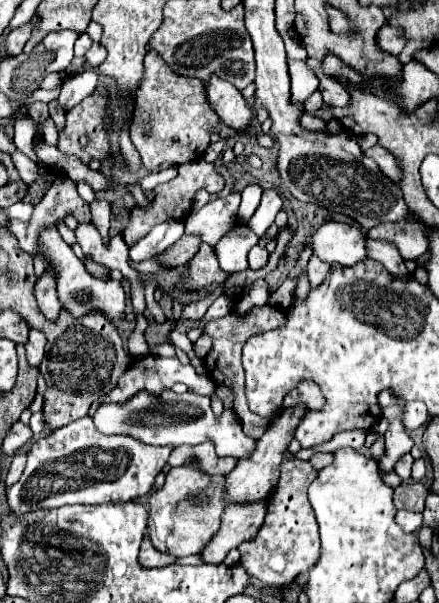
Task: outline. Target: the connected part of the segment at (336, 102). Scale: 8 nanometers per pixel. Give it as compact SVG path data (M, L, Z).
M307 58L307 64L315 70L317 78L321 80L319 90L321 90L323 100L325 100L327 106L339 106L339 108L345 108L345 106L351 104L351 96L349 96L349 92L347 92L343 86L339 86L337 80L333 80L333 78L327 76L327 74L323 74L323 72L319 70L319 62L317 62L317 60Z

